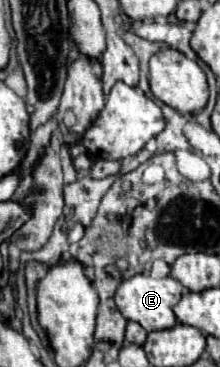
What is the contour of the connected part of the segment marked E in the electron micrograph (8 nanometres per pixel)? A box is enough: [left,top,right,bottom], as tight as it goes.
[115,274,183,332]

